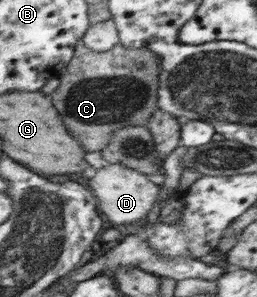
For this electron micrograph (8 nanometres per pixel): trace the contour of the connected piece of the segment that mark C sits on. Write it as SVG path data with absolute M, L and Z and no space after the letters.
M82 38L75 47L72 60L62 71L60 87L51 95L55 108L63 116L63 123L70 133L84 146L84 150L101 151L108 146L115 132L124 126L147 126L152 115L158 109L159 76L163 74L159 55L150 48L128 48L124 44L116 44L105 52L95 52Z

